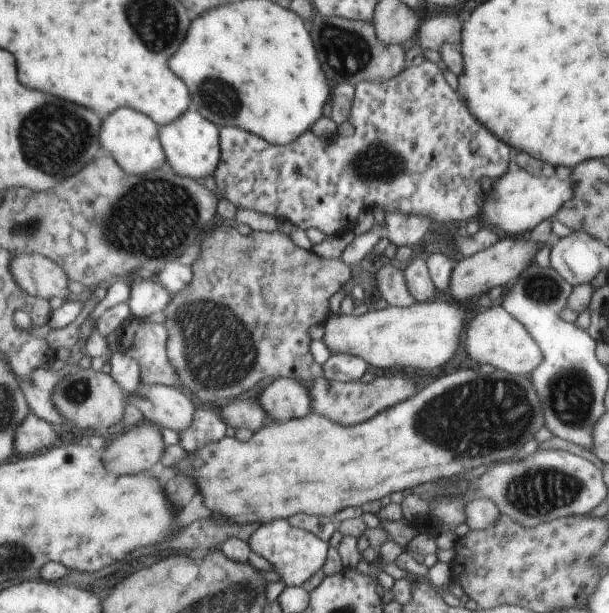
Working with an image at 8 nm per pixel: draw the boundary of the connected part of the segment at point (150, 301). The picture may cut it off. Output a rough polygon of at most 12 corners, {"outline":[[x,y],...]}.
{"outline":[[155,278],[132,283],[128,301],[136,318],[149,317],[171,303]]}

